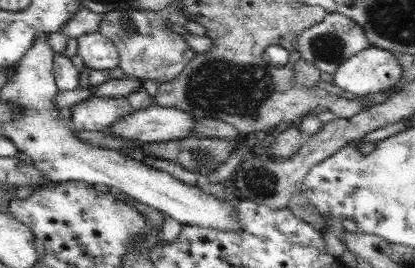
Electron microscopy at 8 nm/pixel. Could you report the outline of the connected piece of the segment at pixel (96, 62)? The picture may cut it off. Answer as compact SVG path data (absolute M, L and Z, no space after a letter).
M97 30L77 38L77 55L90 70L111 70L119 64L119 53L115 46Z

